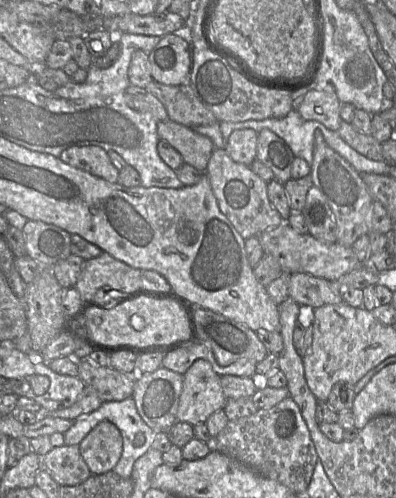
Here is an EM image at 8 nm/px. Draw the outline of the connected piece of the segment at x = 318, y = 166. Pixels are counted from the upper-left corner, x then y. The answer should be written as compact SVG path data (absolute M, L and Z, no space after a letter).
M315 131L314 152L310 176L313 186L327 198L337 223L337 242L352 247L362 235L369 235L370 215L373 198L369 193L361 174L357 172L340 154L325 141L320 131Z

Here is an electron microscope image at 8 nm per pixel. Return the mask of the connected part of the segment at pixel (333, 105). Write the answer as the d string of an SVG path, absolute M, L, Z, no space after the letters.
M316 84L316 89L308 91L296 104L296 110L305 120L315 120L330 130L338 131L342 123L340 105L336 89L333 84Z

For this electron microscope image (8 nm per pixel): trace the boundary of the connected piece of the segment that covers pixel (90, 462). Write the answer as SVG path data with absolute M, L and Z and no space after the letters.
M110 421L97 424L78 445L92 475L113 471L123 450L119 429Z

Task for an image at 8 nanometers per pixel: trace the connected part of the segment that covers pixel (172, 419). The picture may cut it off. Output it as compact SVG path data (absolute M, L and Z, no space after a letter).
M161 366L151 373L136 375L132 398L147 425L156 432L166 432L177 422L176 413L182 389L183 375Z

